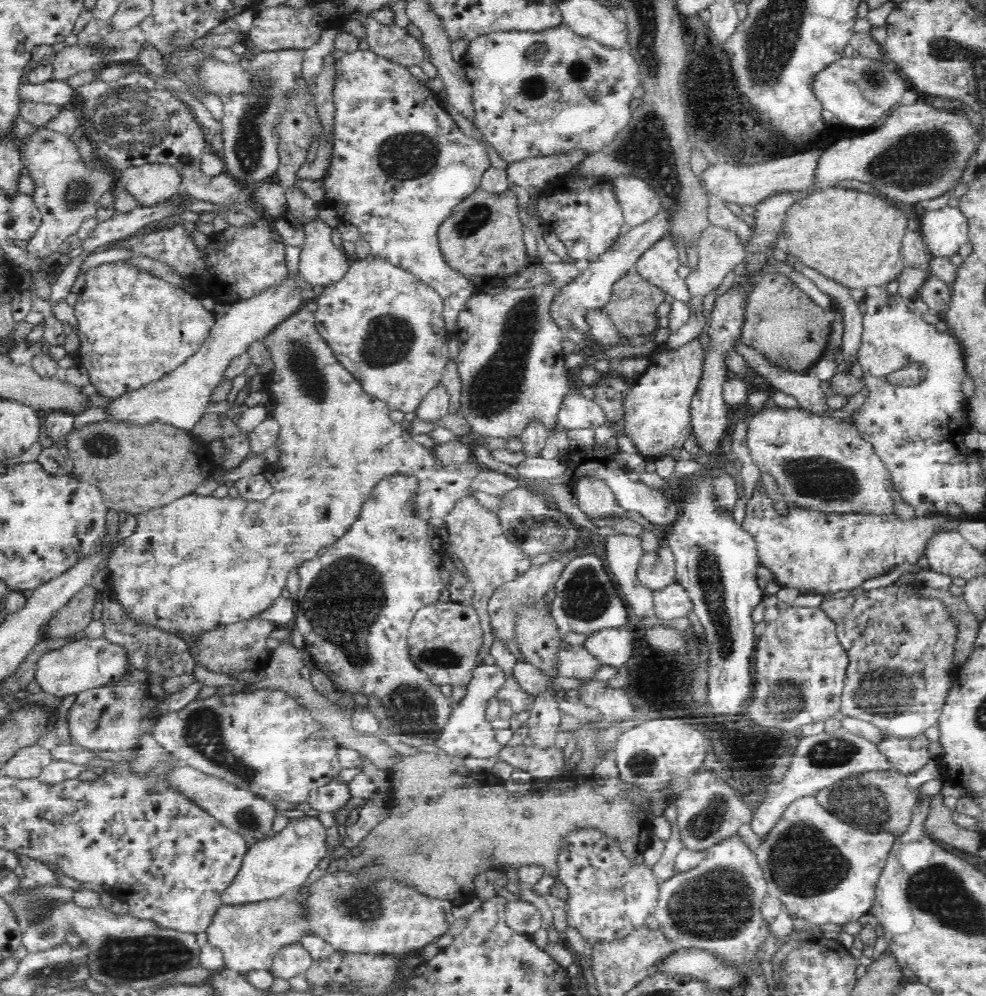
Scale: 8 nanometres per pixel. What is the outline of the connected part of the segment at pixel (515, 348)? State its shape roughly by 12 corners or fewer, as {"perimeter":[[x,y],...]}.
{"perimeter":[[556,282],[475,294],[454,362],[473,434],[548,433],[575,381]]}

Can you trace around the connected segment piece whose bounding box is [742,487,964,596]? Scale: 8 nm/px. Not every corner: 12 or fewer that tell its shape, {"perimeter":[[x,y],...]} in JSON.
{"perimeter":[[764,488],[743,527],[779,584],[833,595],[964,517],[820,513]]}

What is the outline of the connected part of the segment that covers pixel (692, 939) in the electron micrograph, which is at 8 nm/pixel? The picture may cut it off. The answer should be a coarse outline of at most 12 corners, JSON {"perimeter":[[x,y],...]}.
{"perimeter":[[736,835],[660,883],[676,948],[758,968],[762,868]]}

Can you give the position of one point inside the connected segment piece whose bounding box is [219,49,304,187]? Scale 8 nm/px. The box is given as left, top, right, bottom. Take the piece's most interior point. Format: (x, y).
(250, 154)

